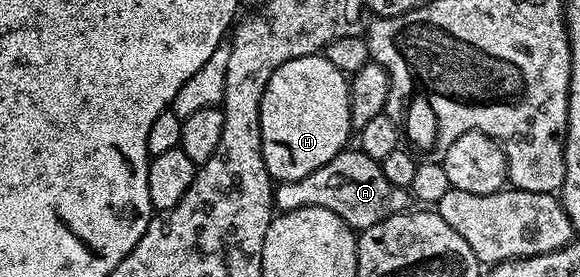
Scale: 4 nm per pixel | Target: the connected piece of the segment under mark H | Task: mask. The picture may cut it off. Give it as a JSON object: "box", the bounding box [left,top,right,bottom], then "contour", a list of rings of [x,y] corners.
{"box":[260,55,354,182],"contour":[[[323,55],[299,57],[282,63],[270,75],[266,83],[266,91],[260,104],[260,122],[262,123],[262,155],[266,163],[266,171],[273,182],[293,181],[310,175],[310,171],[318,171],[334,155],[344,152],[349,144],[348,136],[354,133],[350,119],[349,78],[334,63],[330,63]]]}

